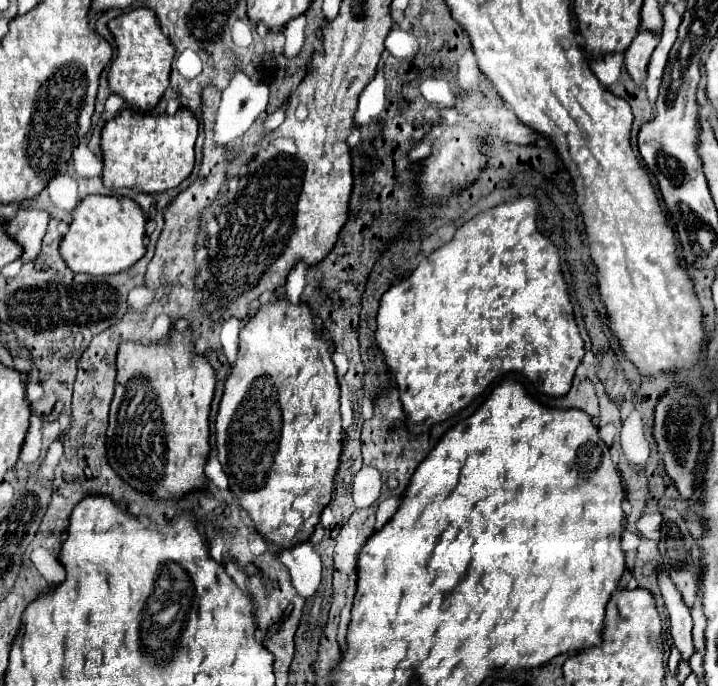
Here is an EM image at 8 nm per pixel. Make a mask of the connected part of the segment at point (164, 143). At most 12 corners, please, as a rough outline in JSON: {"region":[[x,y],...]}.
{"region":[[124,110],[102,128],[104,186],[148,194],[194,168],[198,118]]}

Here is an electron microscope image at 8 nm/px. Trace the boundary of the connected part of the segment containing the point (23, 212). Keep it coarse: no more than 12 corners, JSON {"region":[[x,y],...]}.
{"region":[[20,208],[8,234],[30,262],[40,252],[48,212]]}

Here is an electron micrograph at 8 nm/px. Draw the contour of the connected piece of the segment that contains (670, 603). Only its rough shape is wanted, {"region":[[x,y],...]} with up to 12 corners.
{"region":[[658,564],[670,634],[682,660],[694,654],[690,608]]}

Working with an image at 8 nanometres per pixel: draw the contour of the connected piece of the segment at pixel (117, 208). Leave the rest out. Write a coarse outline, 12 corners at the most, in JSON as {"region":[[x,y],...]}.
{"region":[[86,196],[60,244],[70,270],[116,274],[144,252],[132,198]]}

